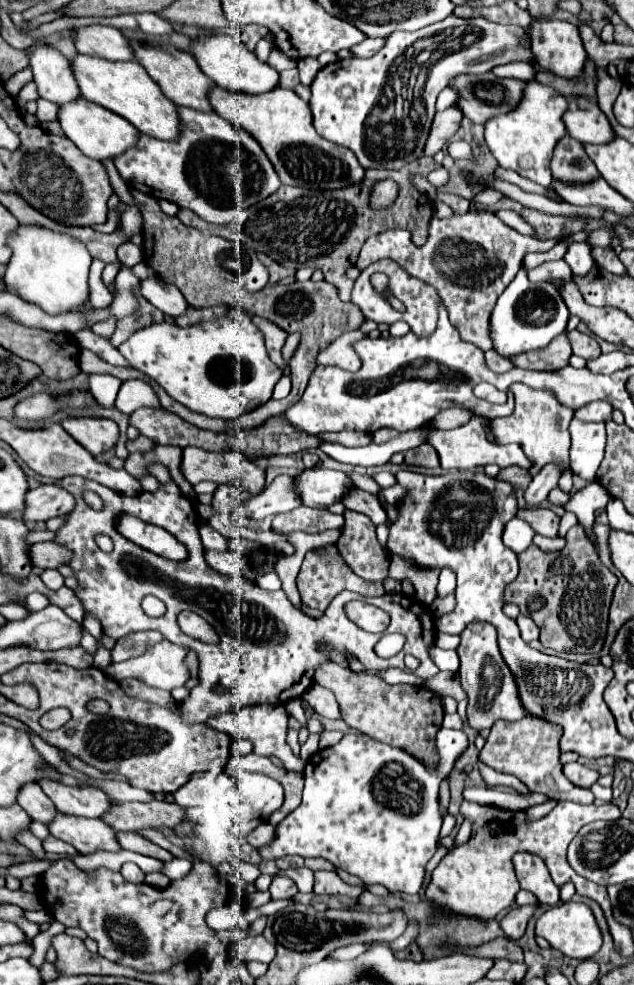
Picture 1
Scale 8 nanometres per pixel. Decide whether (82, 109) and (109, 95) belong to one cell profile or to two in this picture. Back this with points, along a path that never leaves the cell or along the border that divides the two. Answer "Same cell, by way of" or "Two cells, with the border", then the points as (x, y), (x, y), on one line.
Two cells, with the border (82, 97), (95, 104), (99, 104), (99, 106), (103, 106), (103, 108), (107, 108), (107, 110), (111, 110), (112, 113), (122, 116), (135, 126)

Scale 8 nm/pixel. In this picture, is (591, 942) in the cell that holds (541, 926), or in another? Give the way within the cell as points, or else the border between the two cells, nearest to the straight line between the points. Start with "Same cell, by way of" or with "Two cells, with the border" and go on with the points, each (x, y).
Same cell, by way of (581, 933)

